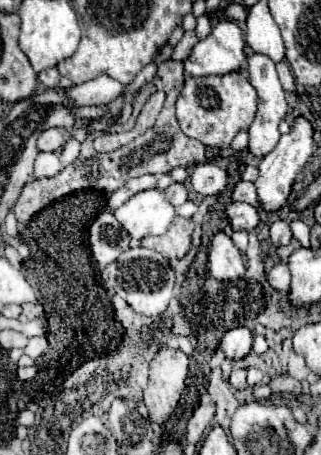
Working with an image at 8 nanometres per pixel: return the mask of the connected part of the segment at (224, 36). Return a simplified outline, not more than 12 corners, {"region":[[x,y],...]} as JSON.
{"region":[[220,20],[184,60],[186,76],[240,70],[250,54],[232,20]]}

